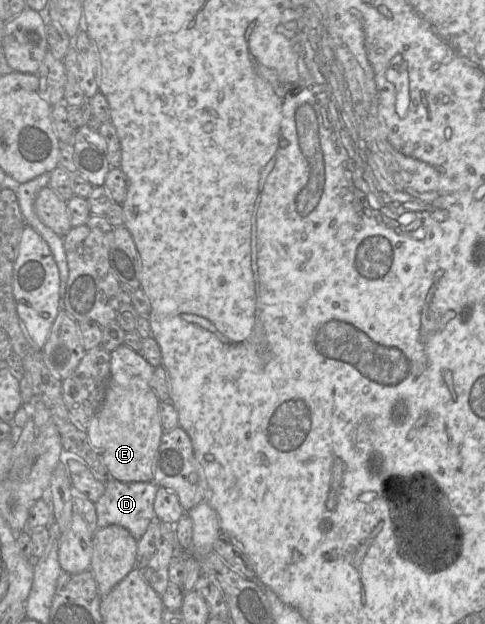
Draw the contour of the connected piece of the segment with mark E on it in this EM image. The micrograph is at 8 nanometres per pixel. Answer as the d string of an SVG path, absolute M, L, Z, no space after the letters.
M125 344L110 352L110 378L102 403L86 434L111 479L148 482L154 477L157 451L163 435L159 399L151 387L154 367Z

